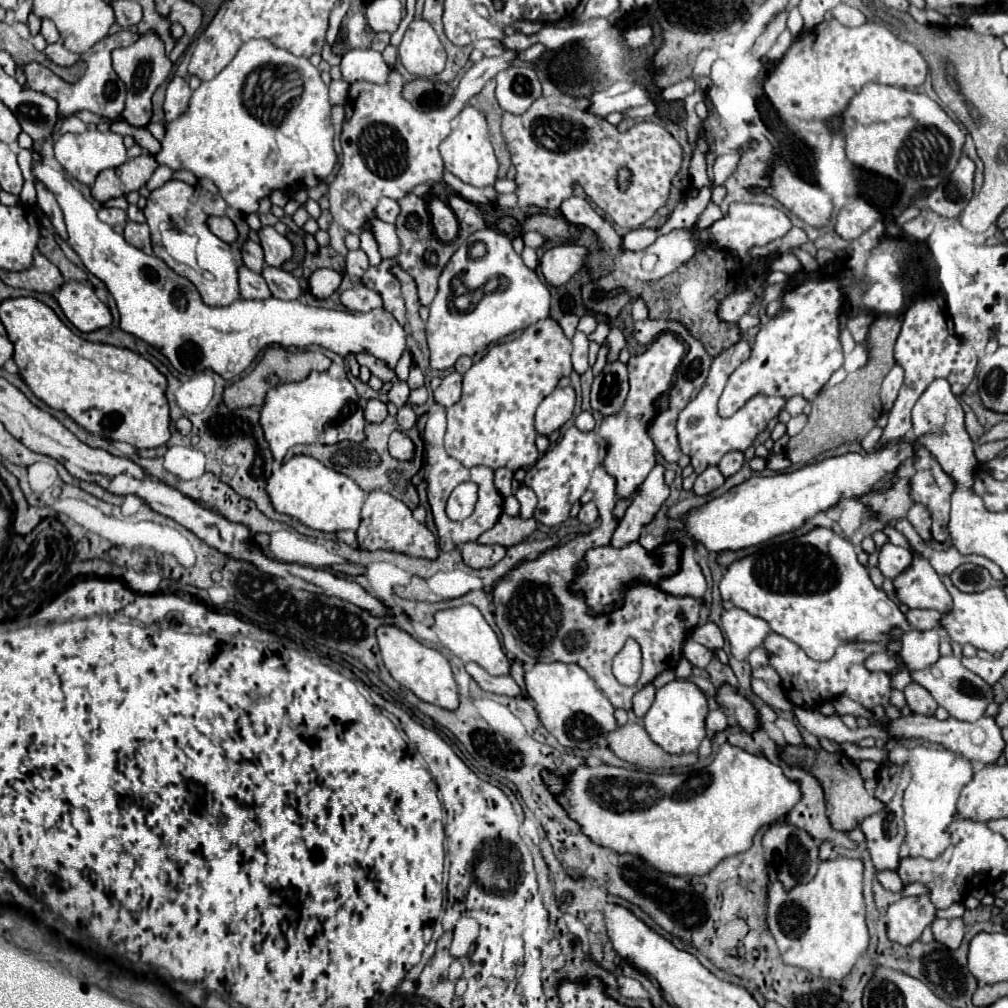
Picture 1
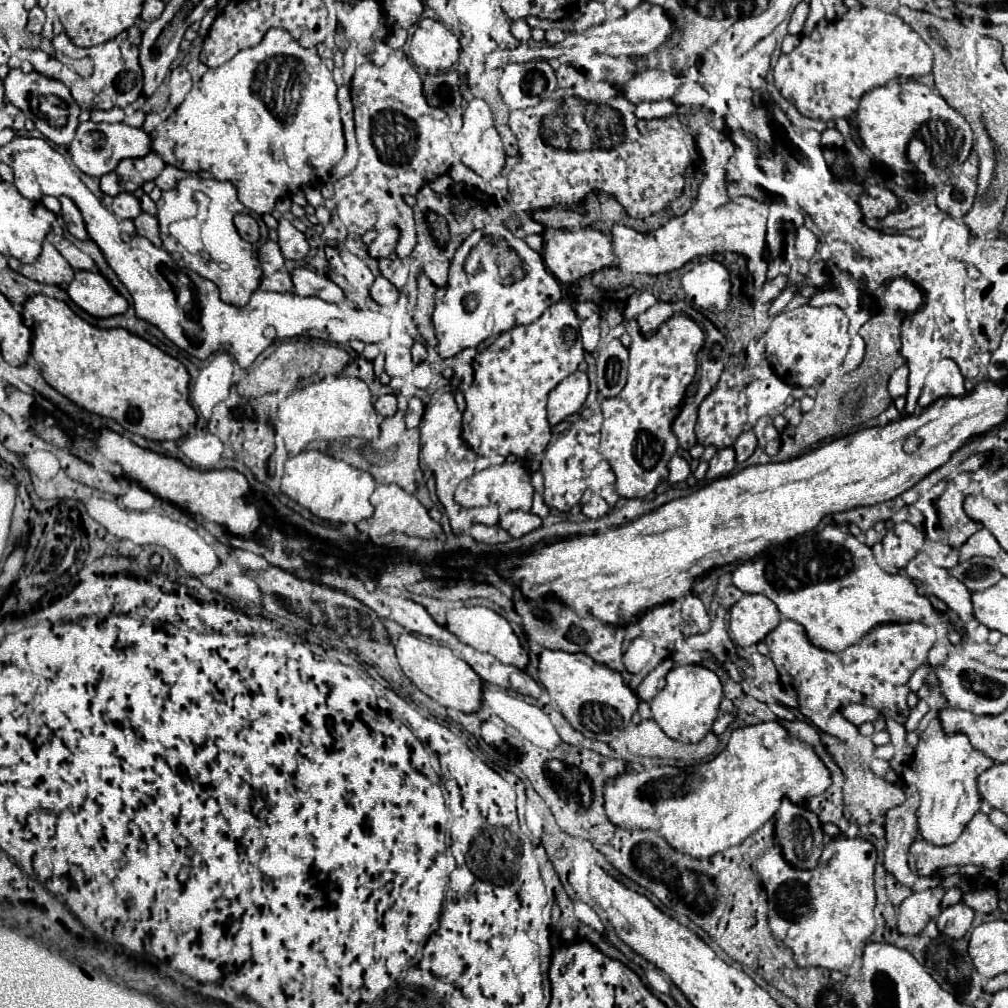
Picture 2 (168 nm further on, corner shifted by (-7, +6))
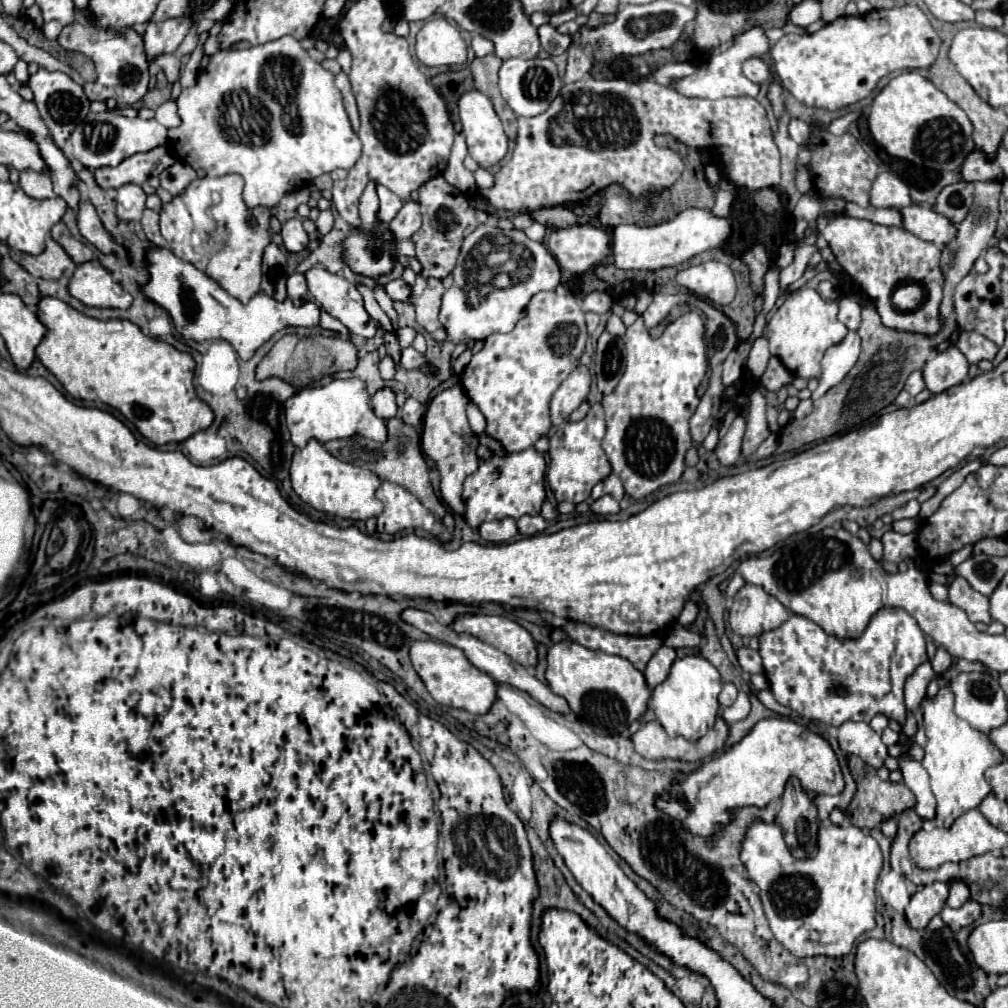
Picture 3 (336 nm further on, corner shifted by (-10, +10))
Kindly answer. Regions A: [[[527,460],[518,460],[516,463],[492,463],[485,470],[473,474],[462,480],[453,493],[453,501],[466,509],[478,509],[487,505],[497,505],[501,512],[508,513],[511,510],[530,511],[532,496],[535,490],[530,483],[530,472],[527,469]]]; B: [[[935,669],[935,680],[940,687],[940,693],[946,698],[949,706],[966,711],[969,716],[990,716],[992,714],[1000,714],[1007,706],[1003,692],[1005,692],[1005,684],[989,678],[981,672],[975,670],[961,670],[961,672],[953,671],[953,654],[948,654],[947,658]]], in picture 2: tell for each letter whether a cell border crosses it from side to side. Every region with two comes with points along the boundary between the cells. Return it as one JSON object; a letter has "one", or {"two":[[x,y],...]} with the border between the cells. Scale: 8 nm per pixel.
{"A":"one","B":"one"}

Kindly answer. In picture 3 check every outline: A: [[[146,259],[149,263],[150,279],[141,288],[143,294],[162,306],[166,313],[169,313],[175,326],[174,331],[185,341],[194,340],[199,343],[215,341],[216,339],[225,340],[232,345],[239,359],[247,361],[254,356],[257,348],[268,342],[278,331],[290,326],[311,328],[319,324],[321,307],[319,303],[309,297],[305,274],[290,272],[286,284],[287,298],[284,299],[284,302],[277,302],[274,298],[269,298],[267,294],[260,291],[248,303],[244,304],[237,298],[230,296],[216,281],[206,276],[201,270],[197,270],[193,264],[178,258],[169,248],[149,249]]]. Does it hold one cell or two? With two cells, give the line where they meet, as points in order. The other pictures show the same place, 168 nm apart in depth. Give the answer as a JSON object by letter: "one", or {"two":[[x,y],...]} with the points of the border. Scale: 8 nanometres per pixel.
{"A":{"two":[[287,297],[297,306],[309,298]]}}

